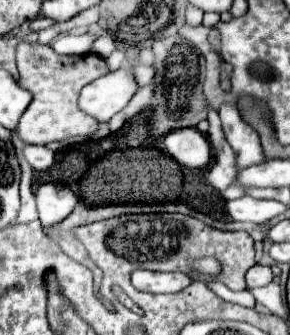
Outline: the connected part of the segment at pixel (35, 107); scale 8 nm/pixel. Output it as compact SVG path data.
M18 43L16 47L16 63L20 71L20 87L26 87L34 99L30 107L24 111L18 123L18 135L32 145L46 145L52 141L62 141L74 135L92 135L98 131L100 121L82 113L78 109L78 93L90 81L108 73L108 65L100 55L58 55L50 45L42 43Z

